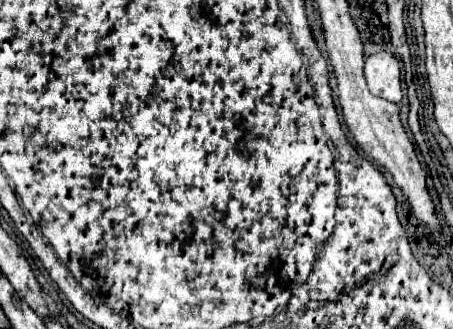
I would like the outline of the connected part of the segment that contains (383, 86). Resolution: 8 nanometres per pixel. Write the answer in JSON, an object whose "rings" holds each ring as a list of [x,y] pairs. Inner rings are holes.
{"rings":[[[390,51],[370,55],[364,65],[364,75],[372,95],[400,103],[402,81],[400,81],[400,61],[396,59],[396,55],[392,55]]]}

